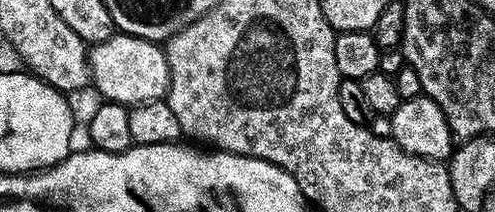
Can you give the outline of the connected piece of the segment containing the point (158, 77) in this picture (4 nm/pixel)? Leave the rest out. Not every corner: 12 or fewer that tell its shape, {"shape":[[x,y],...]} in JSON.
{"shape":[[116,34],[90,45],[89,80],[104,101],[167,94],[166,51]]}

